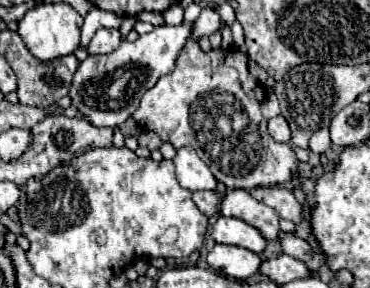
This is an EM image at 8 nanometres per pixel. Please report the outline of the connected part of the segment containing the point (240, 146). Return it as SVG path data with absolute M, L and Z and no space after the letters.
M189 36L181 54L177 56L177 66L173 72L161 76L153 88L149 88L139 108L133 112L135 122L141 130L151 130L159 134L163 142L175 148L191 146L199 158L211 168L213 176L227 188L251 190L257 186L277 186L287 184L295 178L297 158L289 144L273 142L267 132L267 120L261 114L261 104L265 100L265 88L255 82L249 72L249 54L241 50L215 50L203 52L199 44Z

